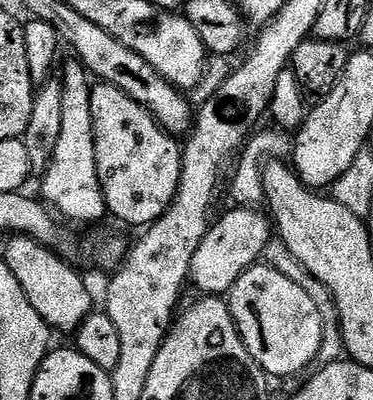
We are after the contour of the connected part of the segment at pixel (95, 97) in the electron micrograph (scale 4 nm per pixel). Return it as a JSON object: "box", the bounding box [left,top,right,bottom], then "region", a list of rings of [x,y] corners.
{"box":[91,84,182,228],"region":[[[98,84],[91,89],[92,128],[96,140],[96,172],[100,176],[100,188],[104,192],[107,211],[115,214],[130,226],[145,228],[150,226],[174,202],[174,197],[182,175],[182,146],[175,135],[170,134],[132,96],[120,88]]]}

